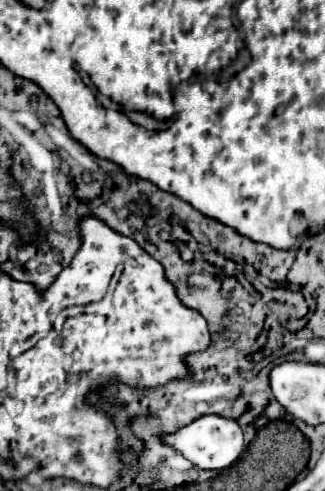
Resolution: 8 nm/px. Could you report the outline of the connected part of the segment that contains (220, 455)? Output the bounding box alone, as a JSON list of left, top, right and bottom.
[163,414,243,470]

